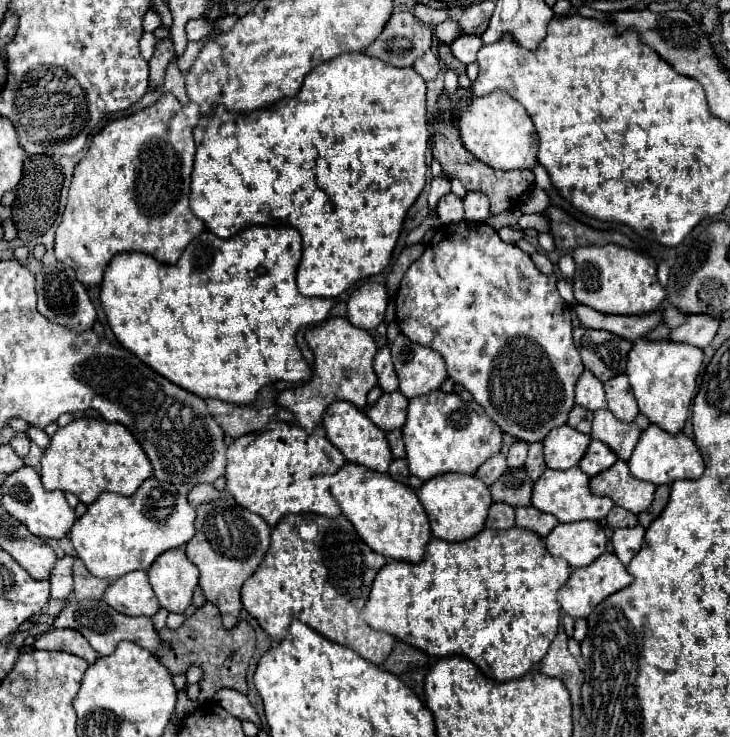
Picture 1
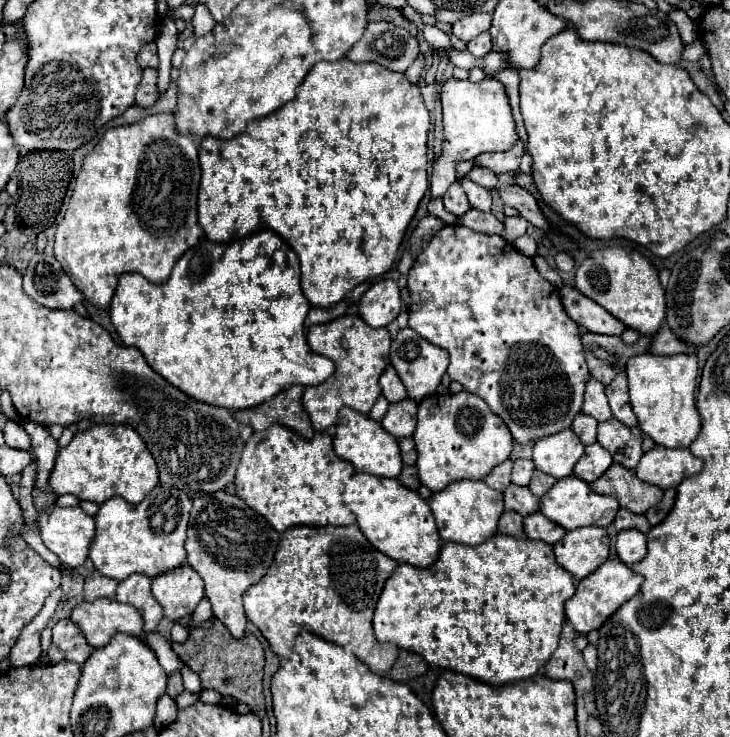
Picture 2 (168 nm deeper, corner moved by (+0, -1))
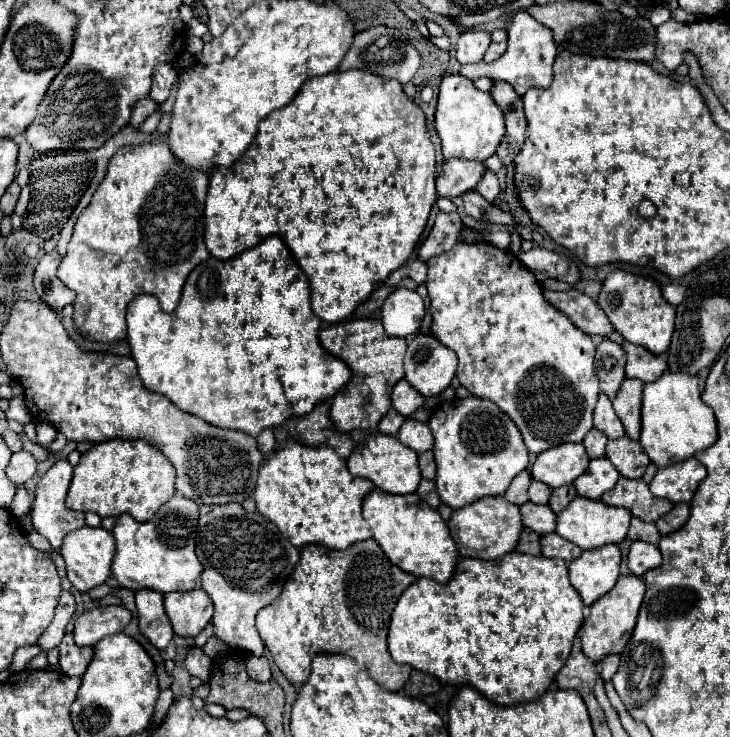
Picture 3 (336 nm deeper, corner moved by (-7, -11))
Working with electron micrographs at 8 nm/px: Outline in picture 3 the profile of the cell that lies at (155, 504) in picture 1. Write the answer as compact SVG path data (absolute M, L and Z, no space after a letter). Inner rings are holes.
M175 494L153 520L135 522L131 516L117 518L113 536L117 540L117 554L113 560L113 578L127 590L155 590L161 594L189 592L199 588L203 564L195 556L195 530L197 530L199 506Z

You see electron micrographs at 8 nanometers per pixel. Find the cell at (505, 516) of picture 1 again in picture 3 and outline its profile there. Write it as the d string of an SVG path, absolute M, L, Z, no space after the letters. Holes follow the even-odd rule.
M523 528L523 536L521 536L519 544L517 544L517 550L523 552L523 554L539 556L539 554L541 554L541 544L539 544L539 540L541 540L541 534L537 534L537 532L529 530L529 528Z

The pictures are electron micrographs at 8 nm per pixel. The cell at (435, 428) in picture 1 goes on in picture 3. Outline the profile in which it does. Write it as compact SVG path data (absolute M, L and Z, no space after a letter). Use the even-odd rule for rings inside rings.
M467 396L463 400L441 402L441 406L433 410L429 426L435 436L437 492L453 510L485 496L503 496L511 480L529 466L529 450L519 428L491 400Z

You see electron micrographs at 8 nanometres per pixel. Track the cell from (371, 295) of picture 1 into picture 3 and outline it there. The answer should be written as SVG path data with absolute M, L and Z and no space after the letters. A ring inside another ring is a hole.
M397 288L381 308L381 320L389 336L409 336L419 330L425 302L415 290Z

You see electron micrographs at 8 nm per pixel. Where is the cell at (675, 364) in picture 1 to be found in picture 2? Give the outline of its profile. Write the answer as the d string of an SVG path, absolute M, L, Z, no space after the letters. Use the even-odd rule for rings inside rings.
M646 352L632 356L626 364L626 376L630 386L630 404L638 418L638 426L660 446L688 448L700 430L700 416L694 402L698 380L696 354L656 356Z

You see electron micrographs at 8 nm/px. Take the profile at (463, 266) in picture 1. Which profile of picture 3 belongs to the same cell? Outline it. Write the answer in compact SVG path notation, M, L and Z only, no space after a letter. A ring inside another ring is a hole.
M459 242L449 252L441 254L441 256L433 256L427 264L429 264L429 272L427 272L425 284L429 290L429 298L431 298L431 316L433 316L431 332L437 340L441 340L441 344L455 350L455 354L459 358L457 378L459 378L461 386L465 386L473 396L487 398L487 400L495 402L503 412L507 412L513 418L513 422L517 424L517 428L521 430L523 440L525 440L529 452L533 452L533 454L539 454L543 450L549 450L549 448L565 444L565 442L581 442L585 438L585 434L593 428L593 410L595 410L595 402L599 396L599 378L595 374L595 360L593 360L595 344L591 342L591 336L585 334L583 330L579 330L577 326L573 326L571 320L563 312L559 312L555 306L547 304L547 300L543 298L543 288L535 280L533 272L527 268L523 270L517 256L507 250L499 250L487 242L475 242L475 244Z

